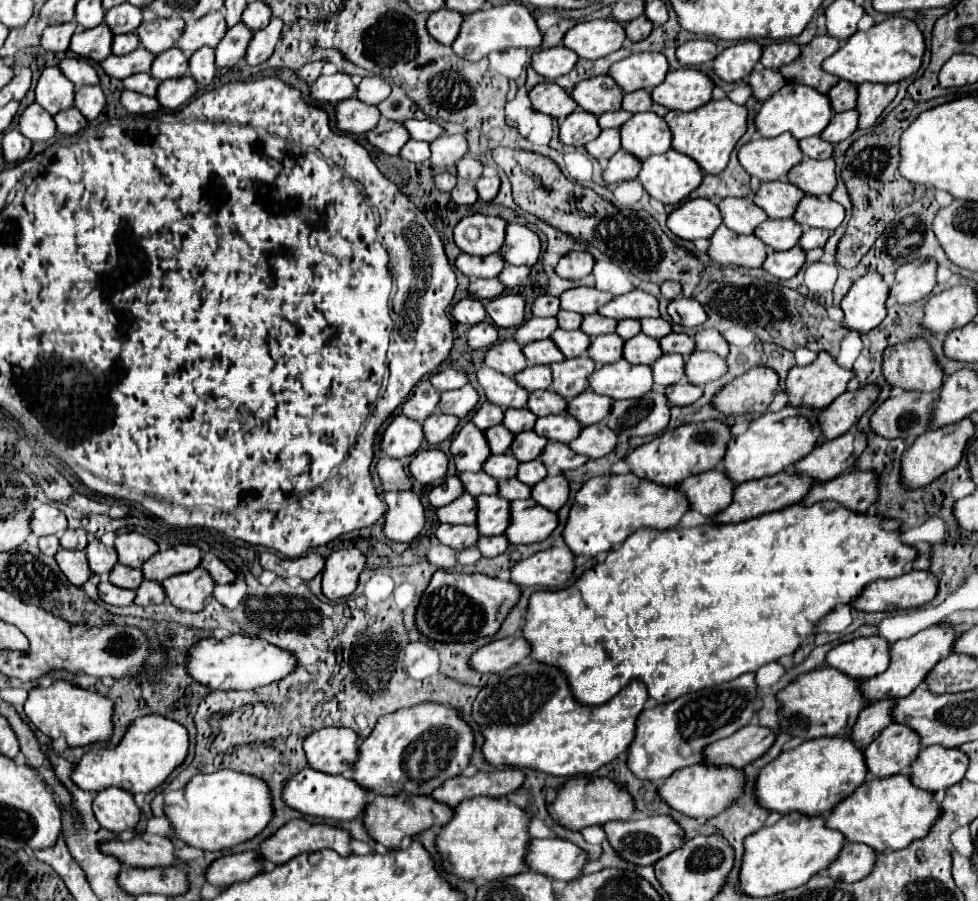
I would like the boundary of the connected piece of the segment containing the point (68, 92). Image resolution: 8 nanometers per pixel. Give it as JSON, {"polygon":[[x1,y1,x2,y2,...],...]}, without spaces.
{"polygon":[[58,66,46,68,36,84,36,102,50,112,52,116,68,110,74,106,74,96,76,96,76,88,74,82,70,82]]}

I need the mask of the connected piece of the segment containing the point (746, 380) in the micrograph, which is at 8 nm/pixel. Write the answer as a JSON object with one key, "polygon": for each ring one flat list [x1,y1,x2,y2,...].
{"polygon":[[756,366,726,384,716,394,714,406,726,414,764,414,778,390,778,374,772,368]]}

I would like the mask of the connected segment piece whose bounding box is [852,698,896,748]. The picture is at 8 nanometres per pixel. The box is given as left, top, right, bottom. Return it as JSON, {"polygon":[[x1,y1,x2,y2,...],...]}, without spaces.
{"polygon":[[878,700,874,704,870,704,864,714,860,714,854,730,852,730,852,738,856,744,860,744,860,748,866,748,878,734,882,734,882,730,886,726,892,724,892,710,896,706,896,700]]}

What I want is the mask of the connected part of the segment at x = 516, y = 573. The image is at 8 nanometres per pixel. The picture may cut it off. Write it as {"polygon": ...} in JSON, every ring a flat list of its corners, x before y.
{"polygon":[[558,542,548,550,542,550,526,560,520,560,512,568,510,580,518,586,560,588,572,578,574,568,576,564,572,550,564,542]]}

